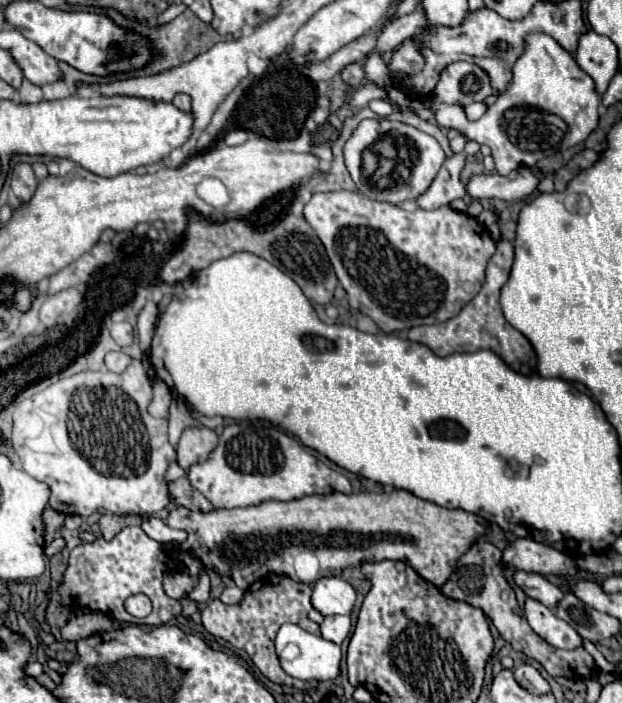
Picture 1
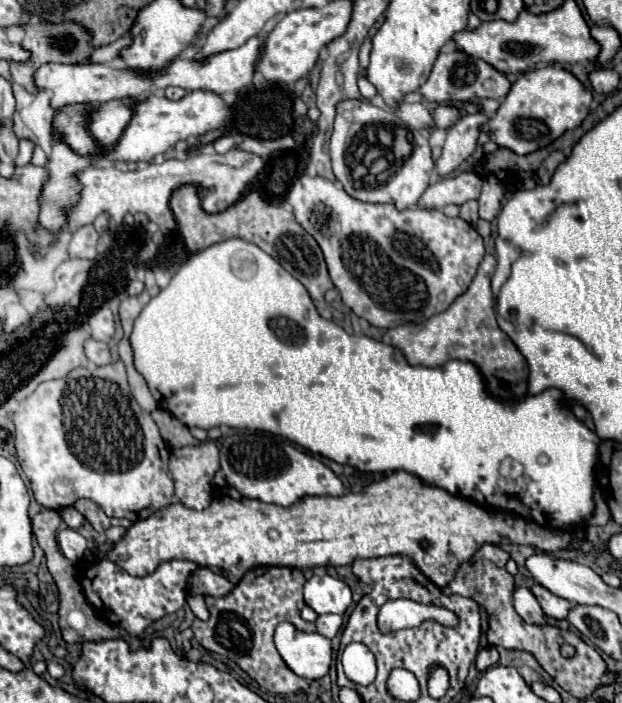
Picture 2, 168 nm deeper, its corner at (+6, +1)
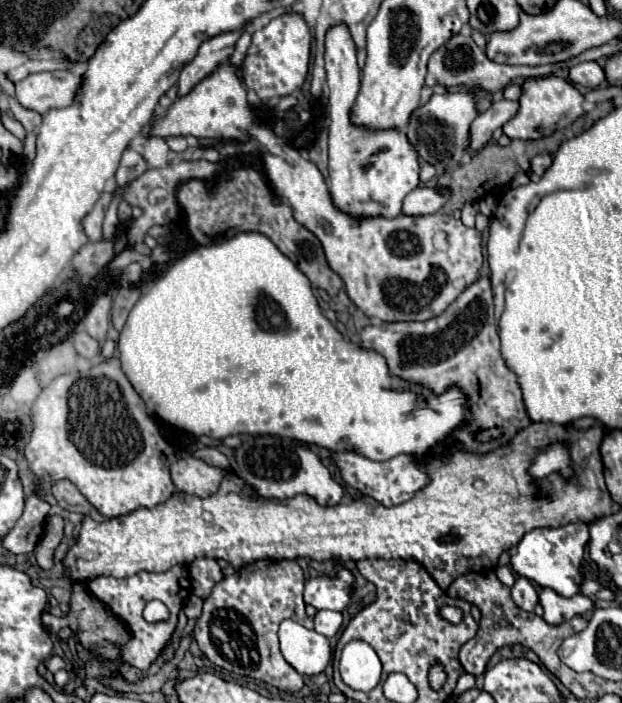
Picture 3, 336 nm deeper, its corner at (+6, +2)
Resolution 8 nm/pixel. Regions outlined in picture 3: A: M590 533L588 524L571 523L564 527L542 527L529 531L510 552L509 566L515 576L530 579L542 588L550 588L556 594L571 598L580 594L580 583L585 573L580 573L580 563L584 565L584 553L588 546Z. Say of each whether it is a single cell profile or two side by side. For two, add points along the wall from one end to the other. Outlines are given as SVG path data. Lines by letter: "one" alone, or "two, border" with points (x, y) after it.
A: one

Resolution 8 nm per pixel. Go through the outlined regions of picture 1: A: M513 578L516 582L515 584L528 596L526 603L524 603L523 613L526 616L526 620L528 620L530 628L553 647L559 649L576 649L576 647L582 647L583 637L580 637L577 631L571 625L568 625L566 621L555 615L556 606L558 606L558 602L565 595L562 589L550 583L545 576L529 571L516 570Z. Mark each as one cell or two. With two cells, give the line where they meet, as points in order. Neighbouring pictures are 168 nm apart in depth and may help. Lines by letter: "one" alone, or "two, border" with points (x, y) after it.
A: two, border (528, 597), (535, 598), (554, 610)

